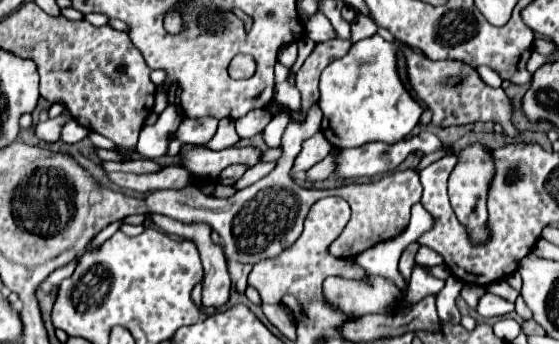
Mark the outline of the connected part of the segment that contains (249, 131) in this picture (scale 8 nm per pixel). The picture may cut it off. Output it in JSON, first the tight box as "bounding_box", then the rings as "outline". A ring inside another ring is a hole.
{"bounding_box":[235,111,271,139],"outline":[[[253,111],[253,113],[243,115],[243,119],[235,121],[235,131],[237,131],[239,137],[249,139],[253,135],[259,135],[269,121],[271,121],[269,111]]]}

